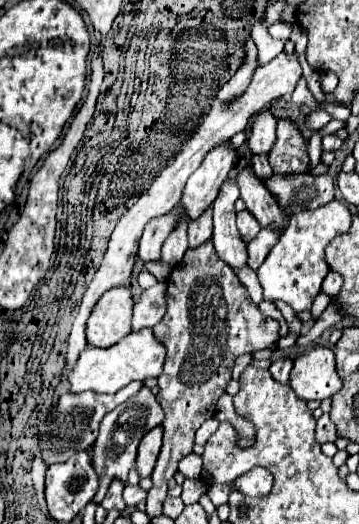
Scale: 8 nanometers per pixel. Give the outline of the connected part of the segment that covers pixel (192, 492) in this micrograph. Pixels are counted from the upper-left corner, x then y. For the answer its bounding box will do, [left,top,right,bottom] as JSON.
[181,478,207,504]

